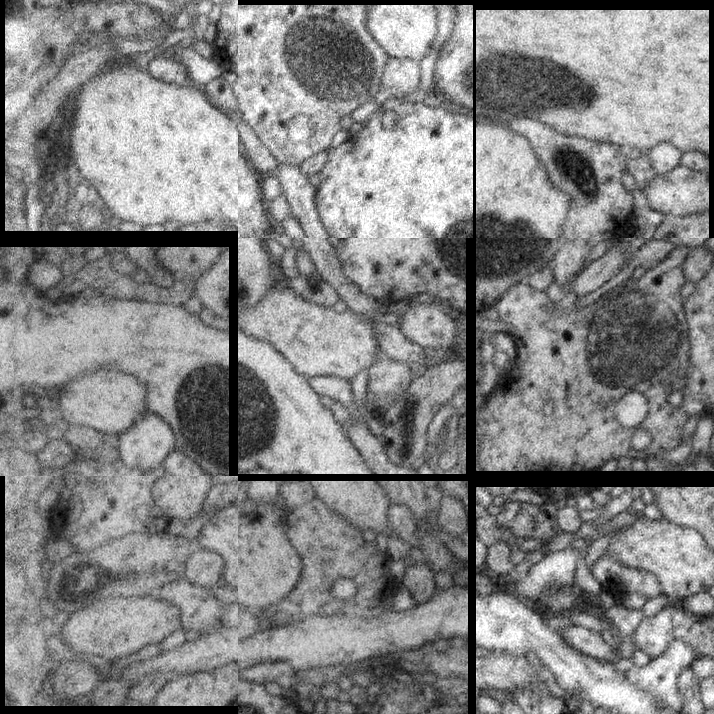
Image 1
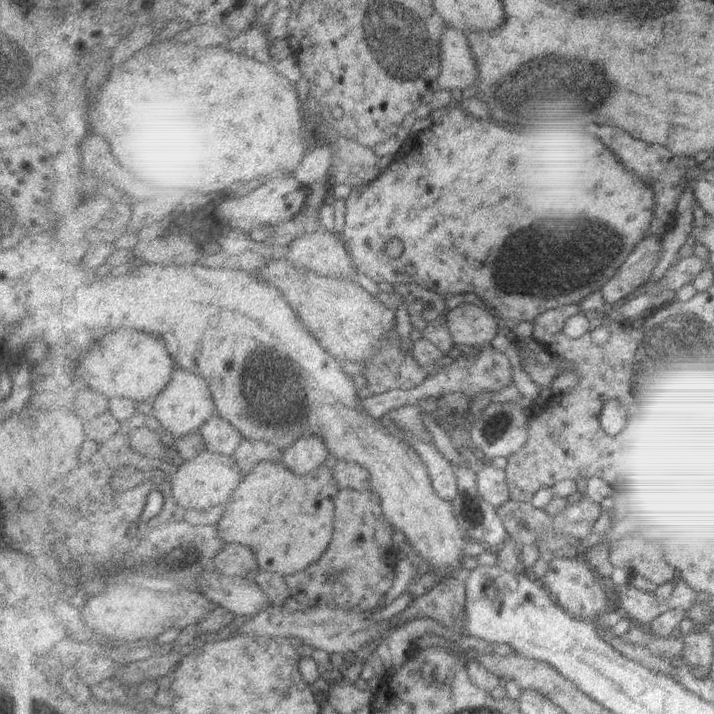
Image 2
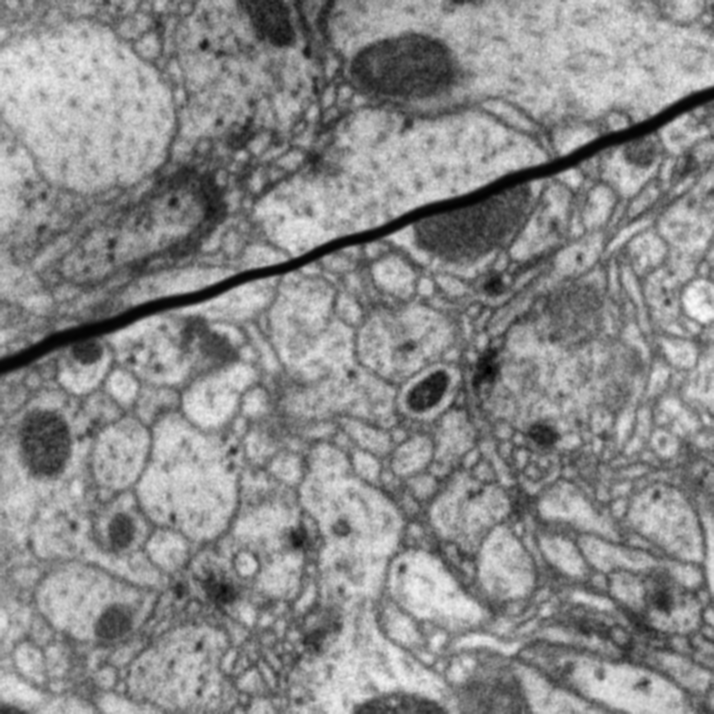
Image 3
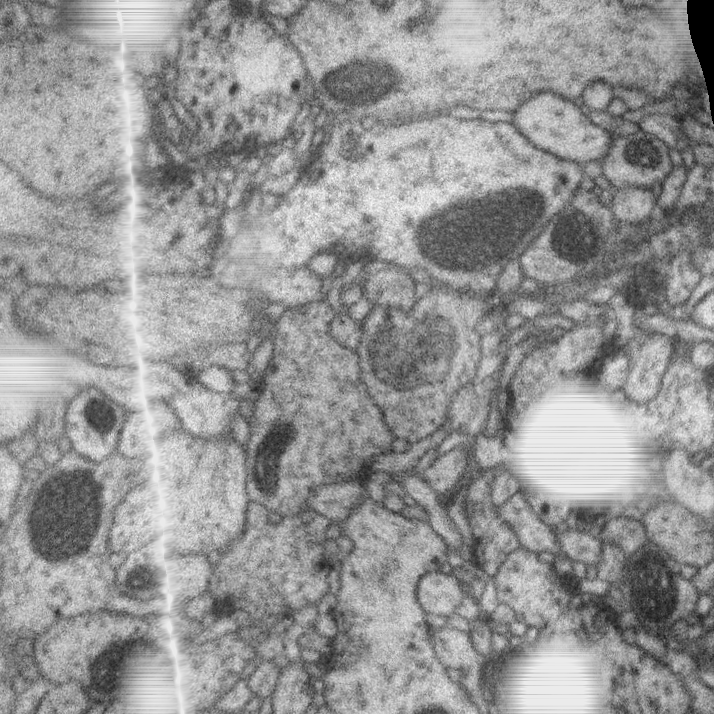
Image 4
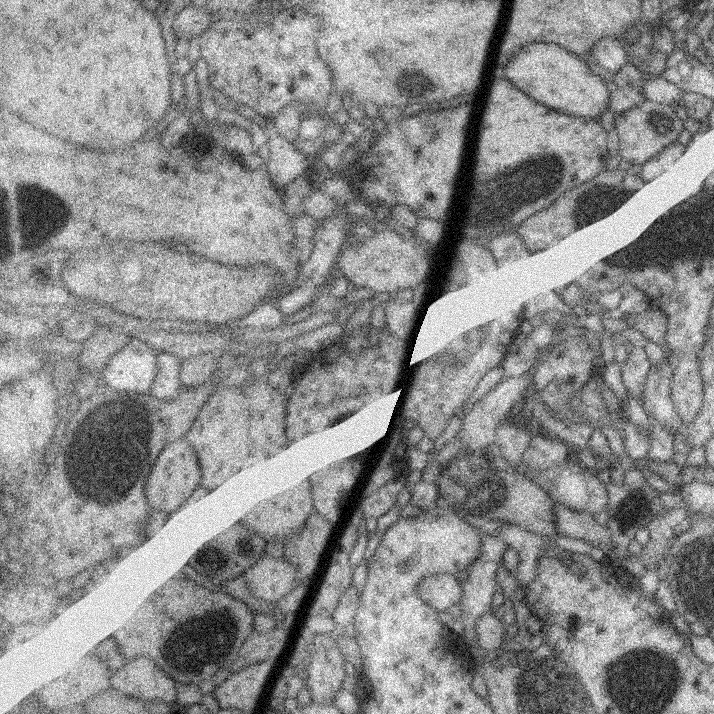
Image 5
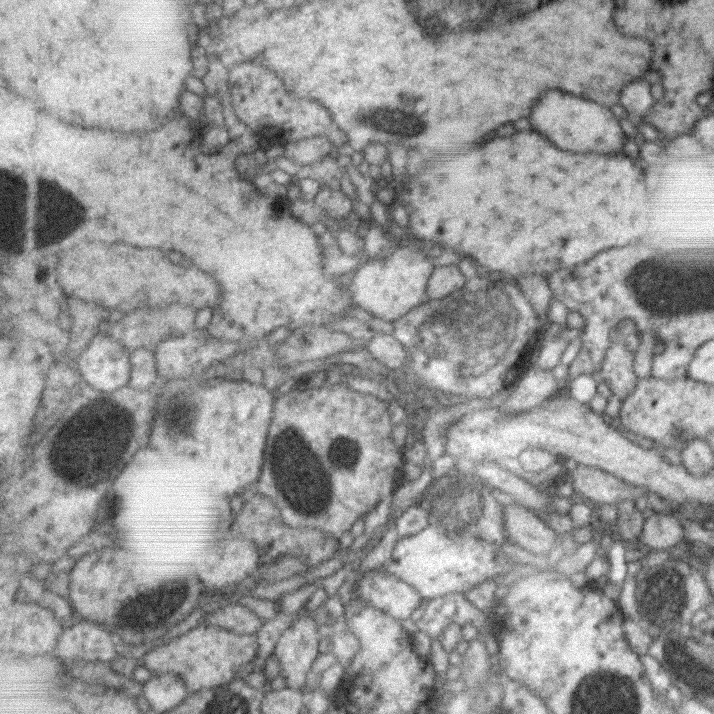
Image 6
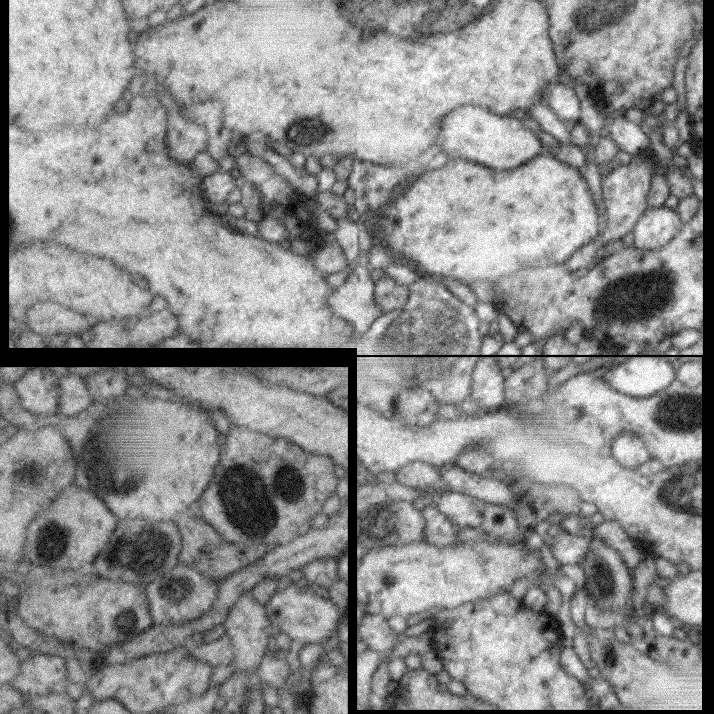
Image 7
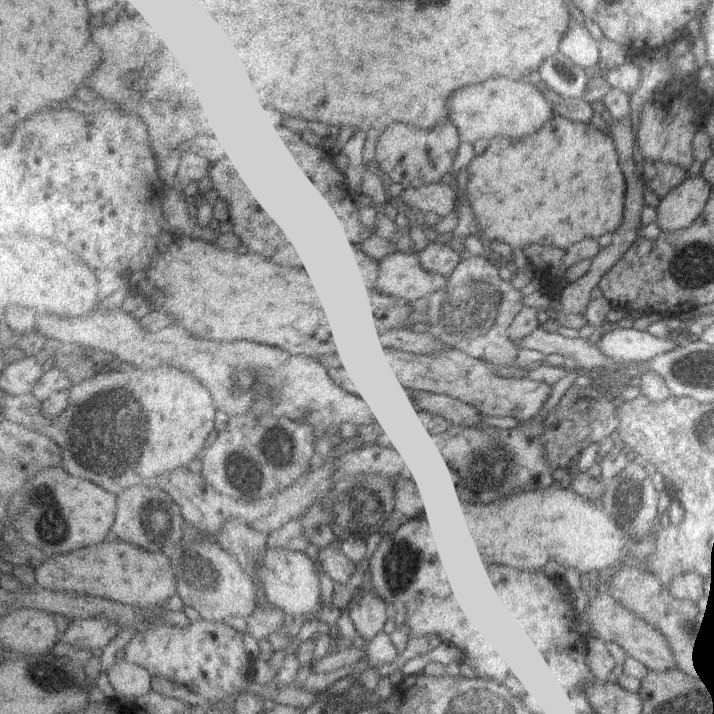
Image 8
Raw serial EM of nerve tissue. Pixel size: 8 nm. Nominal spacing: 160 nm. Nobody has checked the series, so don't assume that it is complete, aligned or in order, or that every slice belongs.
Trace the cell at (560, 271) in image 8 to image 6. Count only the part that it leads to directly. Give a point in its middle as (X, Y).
(689, 292)

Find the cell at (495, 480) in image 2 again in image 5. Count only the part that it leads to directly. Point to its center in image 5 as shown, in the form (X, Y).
(479, 429)

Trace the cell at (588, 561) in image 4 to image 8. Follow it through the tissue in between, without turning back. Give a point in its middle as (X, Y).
(412, 499)

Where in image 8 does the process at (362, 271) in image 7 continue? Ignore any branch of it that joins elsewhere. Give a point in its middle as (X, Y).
(401, 277)

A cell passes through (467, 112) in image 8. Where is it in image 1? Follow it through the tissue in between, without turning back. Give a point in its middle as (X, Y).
(684, 193)

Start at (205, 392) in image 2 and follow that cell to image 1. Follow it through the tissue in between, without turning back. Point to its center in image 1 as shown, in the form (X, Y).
(151, 440)

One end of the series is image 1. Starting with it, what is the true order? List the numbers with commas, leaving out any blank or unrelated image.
1, 2, 3, 4, 5, 6, 7, 8

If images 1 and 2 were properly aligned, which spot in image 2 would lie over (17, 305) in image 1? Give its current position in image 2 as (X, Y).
(68, 271)

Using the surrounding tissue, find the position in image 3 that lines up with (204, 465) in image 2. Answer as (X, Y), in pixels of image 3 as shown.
(117, 434)

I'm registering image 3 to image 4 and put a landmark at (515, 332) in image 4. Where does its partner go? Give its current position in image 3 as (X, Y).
(502, 318)

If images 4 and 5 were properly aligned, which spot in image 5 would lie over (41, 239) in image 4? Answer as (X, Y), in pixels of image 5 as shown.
(93, 202)

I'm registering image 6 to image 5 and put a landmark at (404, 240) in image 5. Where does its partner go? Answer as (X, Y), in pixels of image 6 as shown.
(397, 265)

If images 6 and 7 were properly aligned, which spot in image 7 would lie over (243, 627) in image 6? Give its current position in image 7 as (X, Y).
(189, 659)

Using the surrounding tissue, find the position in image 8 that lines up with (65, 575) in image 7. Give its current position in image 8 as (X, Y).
(80, 550)

